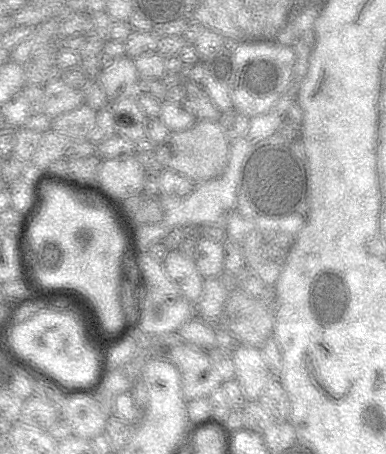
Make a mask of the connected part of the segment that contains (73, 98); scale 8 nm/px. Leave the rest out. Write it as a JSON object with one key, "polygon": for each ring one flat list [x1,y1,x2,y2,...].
{"polygon":[[59,77,44,85,44,114,54,118,84,103,81,90,66,85]]}

